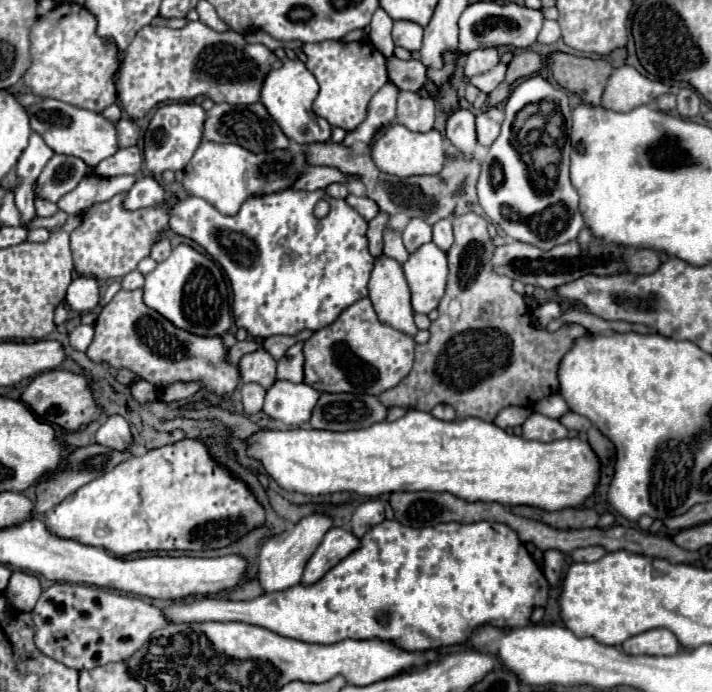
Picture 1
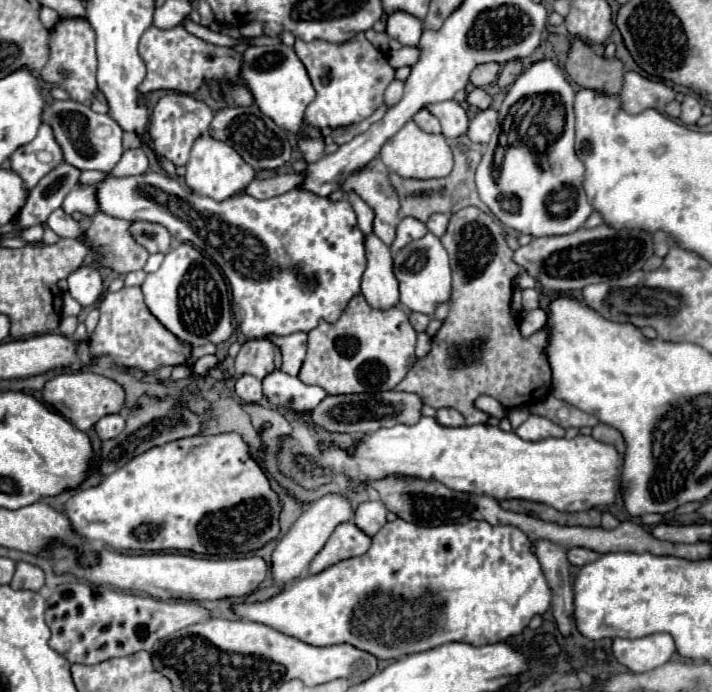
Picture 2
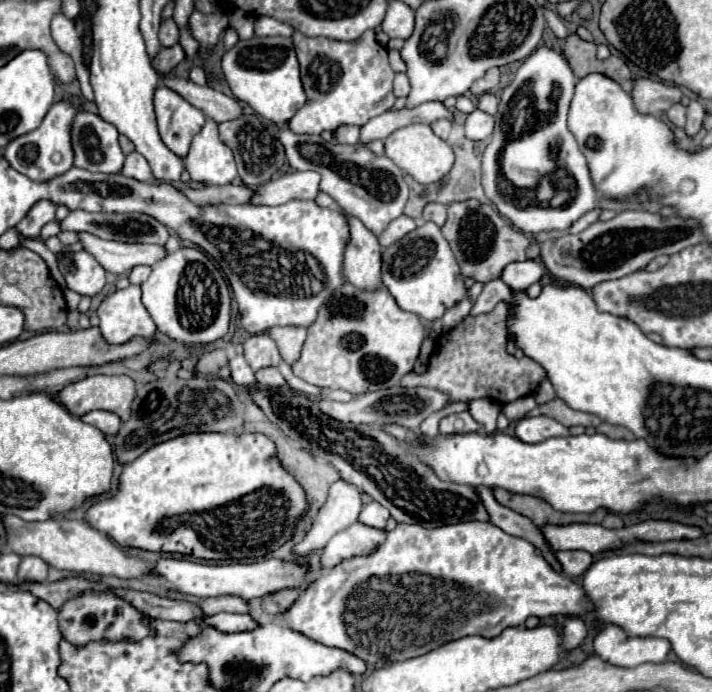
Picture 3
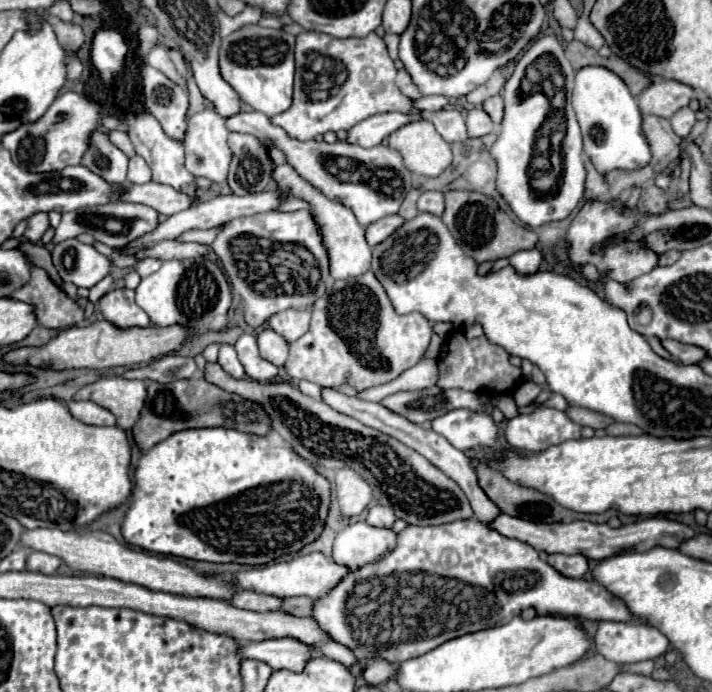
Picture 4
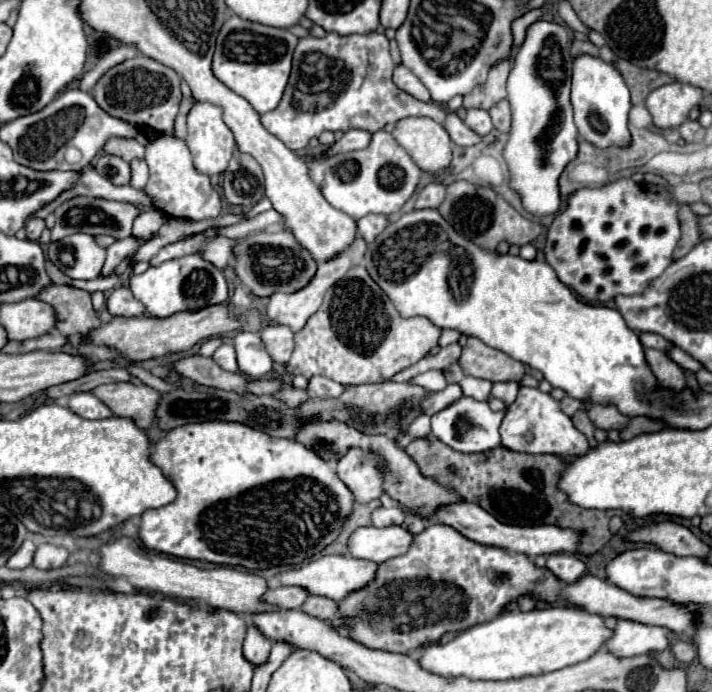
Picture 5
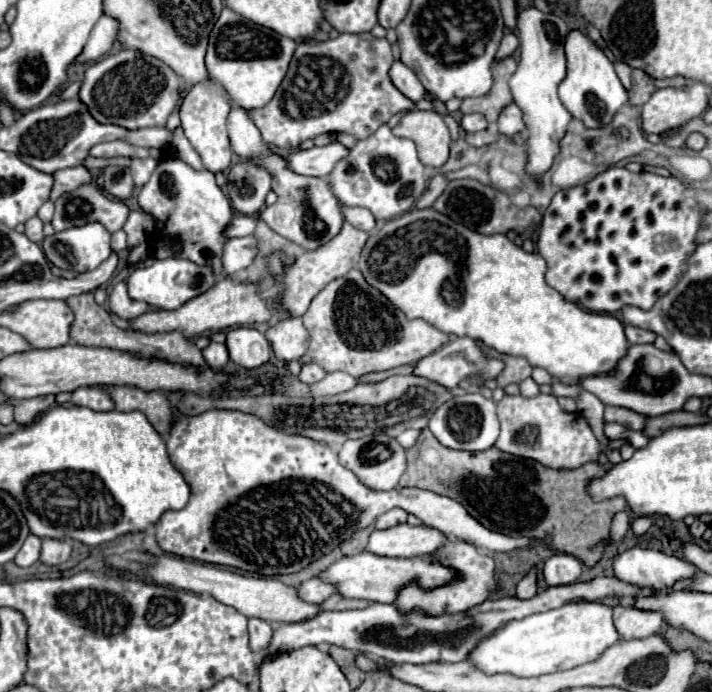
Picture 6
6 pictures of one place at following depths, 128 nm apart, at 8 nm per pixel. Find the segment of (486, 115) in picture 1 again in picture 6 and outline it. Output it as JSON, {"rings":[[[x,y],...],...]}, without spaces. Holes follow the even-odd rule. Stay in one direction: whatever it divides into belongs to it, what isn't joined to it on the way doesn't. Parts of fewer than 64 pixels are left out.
{"rings":[[[466,114],[466,116],[462,118],[460,126],[462,126],[464,132],[480,132],[480,130],[486,130],[486,128],[488,128],[488,122],[486,122],[486,118],[480,116],[480,114]]]}

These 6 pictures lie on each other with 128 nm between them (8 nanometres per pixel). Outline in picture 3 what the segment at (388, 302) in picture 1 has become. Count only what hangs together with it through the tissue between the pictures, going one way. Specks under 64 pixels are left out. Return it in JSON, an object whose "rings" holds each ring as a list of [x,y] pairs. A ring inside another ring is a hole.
{"rings":[[[346,214],[346,220],[348,220],[350,234],[348,234],[346,250],[344,250],[344,278],[350,284],[354,284],[356,288],[362,288],[362,290],[380,288],[382,286],[382,280],[380,280],[380,252],[382,252],[382,246],[378,244],[378,238],[360,220],[356,220],[356,216]]]}

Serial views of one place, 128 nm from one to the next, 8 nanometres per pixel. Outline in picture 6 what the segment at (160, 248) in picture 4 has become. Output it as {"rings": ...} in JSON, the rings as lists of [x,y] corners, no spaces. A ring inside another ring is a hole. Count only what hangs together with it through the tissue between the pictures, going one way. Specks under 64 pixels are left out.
{"rings":[[[254,236],[230,238],[224,248],[224,270],[226,274],[234,274],[238,270],[248,268],[258,256],[258,240]]]}

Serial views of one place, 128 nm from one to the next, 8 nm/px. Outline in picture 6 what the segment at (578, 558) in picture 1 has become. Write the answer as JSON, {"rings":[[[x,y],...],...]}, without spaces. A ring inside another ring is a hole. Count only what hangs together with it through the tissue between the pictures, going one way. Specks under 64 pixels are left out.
{"rings":[[[554,554],[544,564],[544,580],[548,586],[572,584],[582,574],[582,562],[570,554]]]}

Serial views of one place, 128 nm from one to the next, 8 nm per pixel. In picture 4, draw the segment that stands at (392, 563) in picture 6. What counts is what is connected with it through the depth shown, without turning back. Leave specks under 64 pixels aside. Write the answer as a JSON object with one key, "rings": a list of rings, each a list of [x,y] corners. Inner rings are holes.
{"rings":[[[308,554],[308,556],[296,556],[290,562],[266,564],[264,568],[258,566],[248,572],[240,572],[234,576],[234,580],[236,580],[238,588],[244,588],[244,590],[254,590],[254,592],[270,594],[270,596],[280,596],[280,598],[310,596],[310,598],[318,600],[320,596],[324,596],[324,592],[330,592],[336,584],[340,584],[340,580],[348,572],[350,572],[350,568],[336,564],[332,558],[328,558],[324,554]]]}

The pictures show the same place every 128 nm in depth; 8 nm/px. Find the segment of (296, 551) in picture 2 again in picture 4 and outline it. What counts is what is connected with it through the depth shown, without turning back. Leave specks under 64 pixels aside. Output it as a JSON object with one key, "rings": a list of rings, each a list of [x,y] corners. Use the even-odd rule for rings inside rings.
{"rings":[[[342,468],[336,472],[336,492],[344,516],[360,514],[372,500],[372,486],[352,468]]]}

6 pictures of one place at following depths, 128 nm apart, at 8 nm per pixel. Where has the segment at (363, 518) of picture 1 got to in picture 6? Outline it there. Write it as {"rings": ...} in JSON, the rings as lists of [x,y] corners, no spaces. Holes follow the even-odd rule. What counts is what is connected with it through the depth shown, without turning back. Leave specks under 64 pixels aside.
{"rings":[[[392,508],[392,510],[384,512],[384,514],[376,520],[376,528],[378,528],[378,530],[392,528],[392,526],[396,526],[396,524],[406,522],[406,516],[408,516],[408,514],[406,514],[402,508]]]}

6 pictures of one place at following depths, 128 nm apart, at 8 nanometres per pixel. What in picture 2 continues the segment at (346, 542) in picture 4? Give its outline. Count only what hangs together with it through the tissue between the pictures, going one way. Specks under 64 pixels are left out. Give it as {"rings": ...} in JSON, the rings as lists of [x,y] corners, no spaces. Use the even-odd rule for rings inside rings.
{"rings":[[[344,522],[330,534],[324,548],[312,560],[310,574],[318,574],[340,560],[362,556],[364,552],[368,552],[370,544],[372,538],[366,532],[360,532],[360,528],[356,528],[356,524],[352,522]]]}

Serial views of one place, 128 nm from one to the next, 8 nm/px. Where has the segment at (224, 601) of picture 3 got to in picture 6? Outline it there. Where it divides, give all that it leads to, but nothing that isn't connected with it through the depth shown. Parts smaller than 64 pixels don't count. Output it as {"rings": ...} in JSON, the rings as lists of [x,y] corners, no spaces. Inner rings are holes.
{"rings":[[[306,580],[304,584],[300,584],[298,588],[300,598],[308,600],[308,602],[316,602],[322,604],[324,600],[328,600],[332,594],[336,594],[336,588],[332,588],[332,584],[324,584],[324,580]]]}

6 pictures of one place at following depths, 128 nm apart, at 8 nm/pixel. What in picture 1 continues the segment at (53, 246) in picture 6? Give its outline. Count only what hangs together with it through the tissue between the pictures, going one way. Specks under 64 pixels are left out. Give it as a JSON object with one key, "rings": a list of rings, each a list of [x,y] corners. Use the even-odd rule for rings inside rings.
{"rings":[[[78,276],[78,278],[74,278],[70,282],[70,286],[68,286],[66,302],[68,302],[70,310],[80,312],[80,314],[96,308],[96,304],[100,302],[98,282],[92,276]]]}

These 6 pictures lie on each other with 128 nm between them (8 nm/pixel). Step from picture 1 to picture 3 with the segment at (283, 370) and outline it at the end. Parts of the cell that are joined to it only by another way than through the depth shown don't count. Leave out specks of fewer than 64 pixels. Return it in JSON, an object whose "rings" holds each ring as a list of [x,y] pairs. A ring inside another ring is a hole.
{"rings":[[[276,326],[276,328],[272,328],[268,334],[276,340],[282,358],[284,358],[288,364],[292,364],[292,362],[300,356],[300,348],[302,348],[302,344],[304,344],[304,340],[306,340],[306,328]]]}

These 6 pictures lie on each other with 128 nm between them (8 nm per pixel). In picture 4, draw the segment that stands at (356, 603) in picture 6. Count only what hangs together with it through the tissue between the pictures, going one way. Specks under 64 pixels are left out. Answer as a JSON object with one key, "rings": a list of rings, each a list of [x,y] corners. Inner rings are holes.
{"rings":[[[294,596],[294,598],[286,598],[282,610],[294,616],[310,616],[312,614],[312,604],[314,600],[308,596]]]}

